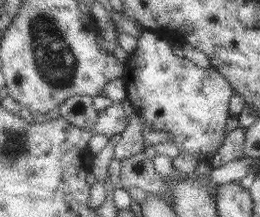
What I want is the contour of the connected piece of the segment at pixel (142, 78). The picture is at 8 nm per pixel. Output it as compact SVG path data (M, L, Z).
M143 30L138 39L136 49L131 53L126 63L123 82L127 89L127 98L140 111L146 124L152 125L158 132L172 136L168 142L173 142L180 150L180 154L198 154L198 163L211 159L208 154L223 145L226 138L226 124L231 116L231 98L235 95L228 79L212 68L202 69L184 57L178 57L172 52L173 45L164 39L158 31Z

